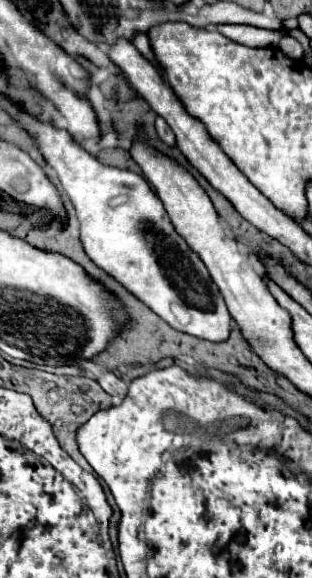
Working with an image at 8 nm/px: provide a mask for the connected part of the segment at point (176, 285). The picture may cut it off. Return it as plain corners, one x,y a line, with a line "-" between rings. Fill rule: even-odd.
21,111
19,123
37,139
47,165
55,171
65,193
69,195
69,199
75,207
75,215
79,219
81,243
83,243
87,257
95,265
99,265
103,271
113,275
121,285
125,285
137,299
147,303
147,307
153,309
173,329
207,339
207,341
225,341
229,335
229,327
231,327
231,315
227,311
227,305
225,305
219,289
213,285
213,279
211,279
209,271
205,269
203,261
185,243
185,239
175,231
161,199
157,197
157,193
151,191
147,181
137,173
121,171
121,169
99,163
81,145
77,145
69,137
67,131
39,123
37,119
29,117
23,111

